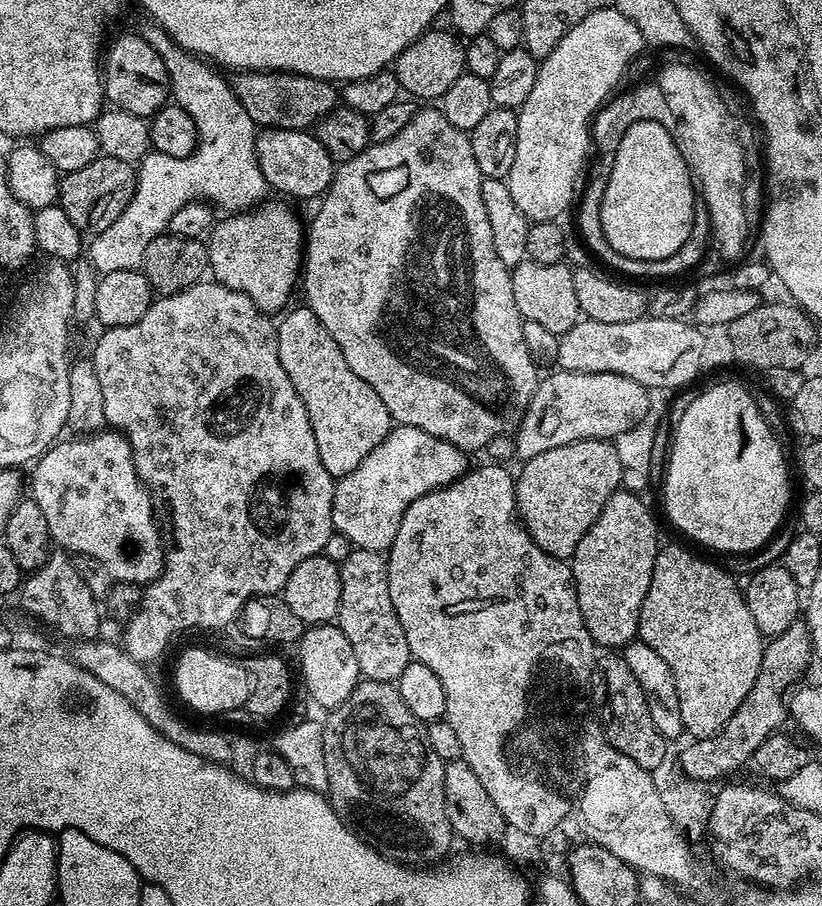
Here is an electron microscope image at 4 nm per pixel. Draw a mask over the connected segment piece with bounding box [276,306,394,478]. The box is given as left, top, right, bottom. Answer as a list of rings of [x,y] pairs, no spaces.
[[[308,307],[294,308],[285,311],[276,324],[278,358],[282,358],[282,370],[290,374],[290,382],[294,382],[294,390],[298,390],[306,406],[306,414],[310,414],[322,466],[326,466],[332,477],[339,478],[350,474],[350,470],[386,438],[394,421],[382,398],[350,370],[346,358],[342,358],[342,350],[338,350],[338,342],[330,338],[326,326],[322,326]]]

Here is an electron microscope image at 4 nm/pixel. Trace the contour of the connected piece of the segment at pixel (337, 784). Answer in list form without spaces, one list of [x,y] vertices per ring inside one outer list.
[[[361,679],[356,689],[339,706],[327,713],[328,720],[323,721],[324,733],[322,734],[322,750],[326,750],[326,778],[328,779],[328,791],[326,793],[332,808],[339,814],[341,820],[376,851],[388,856],[391,860],[409,866],[428,866],[433,862],[440,862],[445,859],[447,852],[451,853],[454,848],[454,834],[452,823],[446,814],[446,786],[444,785],[445,760],[434,754],[434,746],[430,746],[428,729],[414,714],[410,714],[406,702],[402,702],[402,694],[398,694],[395,683],[378,682],[377,680]]]

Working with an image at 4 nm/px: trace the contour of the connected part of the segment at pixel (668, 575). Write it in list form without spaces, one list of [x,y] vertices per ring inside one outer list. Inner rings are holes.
[[[665,543],[656,553],[654,562],[654,574],[650,578],[650,590],[646,590],[646,598],[640,607],[640,630],[639,639],[646,642],[646,646],[651,646],[657,654],[665,660],[666,666],[670,666],[670,674],[674,674],[674,686],[678,686],[678,710],[682,714],[684,731],[692,738],[707,738],[715,736],[726,726],[730,714],[742,706],[742,698],[750,694],[750,686],[754,686],[754,678],[758,678],[758,670],[762,666],[762,654],[766,643],[765,637],[761,636],[758,626],[754,626],[754,617],[750,614],[750,606],[746,606],[744,593],[741,585],[736,585],[736,580],[728,572],[723,572],[716,564],[711,564],[708,560],[703,560],[700,556],[695,556],[692,552],[687,552],[684,548],[679,548],[676,544]]]

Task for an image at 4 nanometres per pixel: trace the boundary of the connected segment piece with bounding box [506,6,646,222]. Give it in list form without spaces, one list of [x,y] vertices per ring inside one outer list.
[[[613,6],[594,10],[594,14],[586,14],[586,18],[574,25],[560,39],[558,46],[554,46],[554,50],[547,52],[539,61],[538,78],[534,78],[530,95],[518,110],[518,146],[514,154],[514,166],[510,166],[506,177],[514,206],[522,210],[529,222],[559,221],[560,215],[571,204],[573,207],[590,156],[590,125],[610,94],[617,91],[616,83],[623,78],[628,63],[643,48],[646,48],[646,41],[638,26]]]

